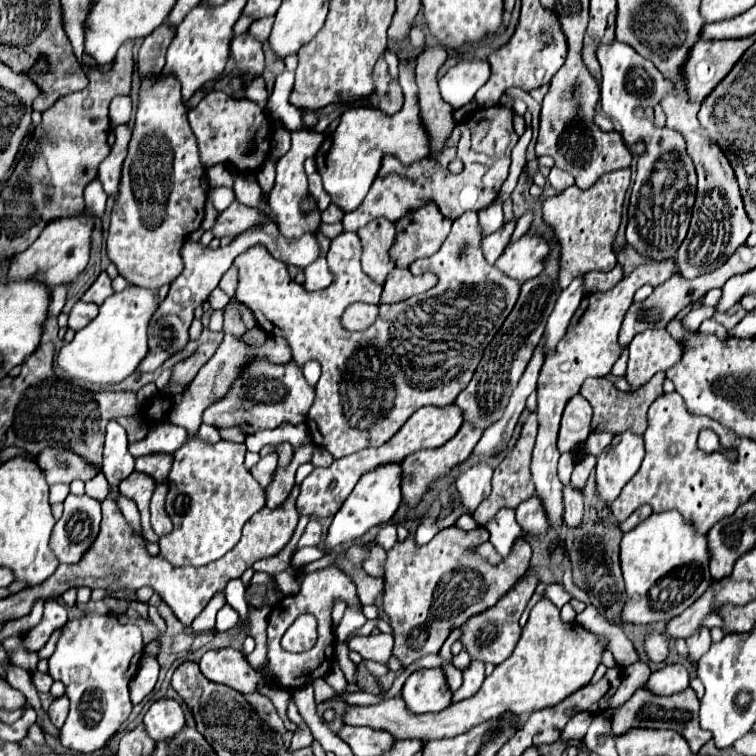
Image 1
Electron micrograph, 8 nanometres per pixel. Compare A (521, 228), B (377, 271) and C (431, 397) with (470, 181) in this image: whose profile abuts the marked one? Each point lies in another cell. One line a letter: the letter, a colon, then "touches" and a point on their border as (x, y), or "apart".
A: apart
B: touches (376, 218)
C: touches (465, 212)

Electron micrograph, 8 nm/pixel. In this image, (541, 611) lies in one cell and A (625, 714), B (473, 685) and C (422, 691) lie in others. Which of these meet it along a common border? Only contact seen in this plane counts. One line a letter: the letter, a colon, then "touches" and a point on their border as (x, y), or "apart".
A: apart
B: touches (471, 696)
C: touches (422, 712)

